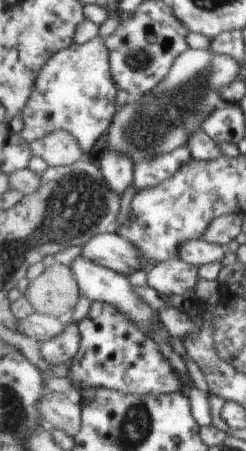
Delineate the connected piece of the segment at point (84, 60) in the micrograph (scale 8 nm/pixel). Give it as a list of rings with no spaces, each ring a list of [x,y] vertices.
[[[97,36],[86,44],[74,44],[61,50],[41,70],[36,90],[19,119],[19,131],[32,143],[55,131],[71,131],[81,141],[87,158],[91,158],[91,151],[109,132],[120,109],[117,91],[119,88],[112,74],[112,51],[106,40]]]

